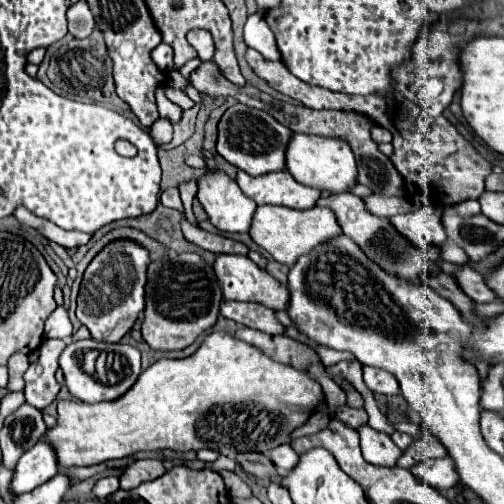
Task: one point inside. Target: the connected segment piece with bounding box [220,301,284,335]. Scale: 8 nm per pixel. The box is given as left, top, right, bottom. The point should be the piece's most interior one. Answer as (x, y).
(254, 316)

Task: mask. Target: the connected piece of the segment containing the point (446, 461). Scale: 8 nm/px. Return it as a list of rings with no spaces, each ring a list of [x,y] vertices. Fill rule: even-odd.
[[[450,457],[422,461],[422,463],[412,467],[412,473],[418,475],[420,479],[424,479],[434,489],[450,489],[458,483],[458,475],[454,471]]]

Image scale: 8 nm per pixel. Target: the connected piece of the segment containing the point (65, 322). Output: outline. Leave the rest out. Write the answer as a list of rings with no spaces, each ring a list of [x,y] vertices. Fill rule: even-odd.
[[[58,307],[48,319],[44,327],[44,337],[48,339],[66,339],[72,335],[72,323],[64,307]]]

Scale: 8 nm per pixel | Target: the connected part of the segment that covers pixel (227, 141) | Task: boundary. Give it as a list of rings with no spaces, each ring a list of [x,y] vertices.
[[[232,105],[226,109],[218,123],[218,141],[216,141],[216,151],[234,167],[246,171],[252,177],[280,171],[284,169],[284,157],[286,157],[286,147],[290,141],[292,131],[278,123],[272,115],[266,111],[258,111],[246,105]]]

